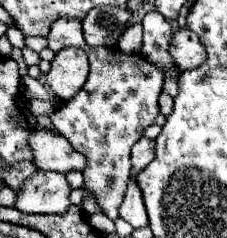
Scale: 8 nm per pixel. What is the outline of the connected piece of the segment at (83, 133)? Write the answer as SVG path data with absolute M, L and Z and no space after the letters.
M61 18L51 26L47 36L49 50L59 52L67 46L77 46L87 52L89 75L81 92L63 102L57 112L51 114L53 128L65 136L71 146L87 158L83 172L83 188L91 190L101 206L103 214L111 220L119 218L119 206L131 176L131 146L143 136L145 128L155 124L159 114L157 98L163 88L163 72L143 60L141 54L123 54L119 48L89 48L81 36L81 20Z

